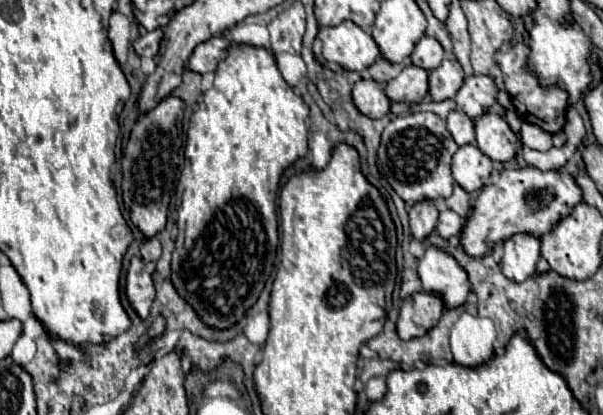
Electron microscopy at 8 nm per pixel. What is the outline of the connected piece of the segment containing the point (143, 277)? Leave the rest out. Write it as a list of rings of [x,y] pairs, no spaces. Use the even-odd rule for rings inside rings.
[[[133,258],[131,266],[127,270],[127,280],[125,280],[125,294],[133,310],[139,314],[141,320],[149,316],[151,302],[155,300],[155,288],[153,288],[153,278],[147,272],[145,264],[141,258]]]

